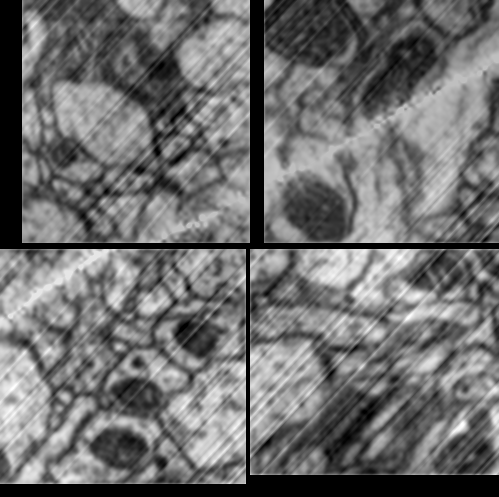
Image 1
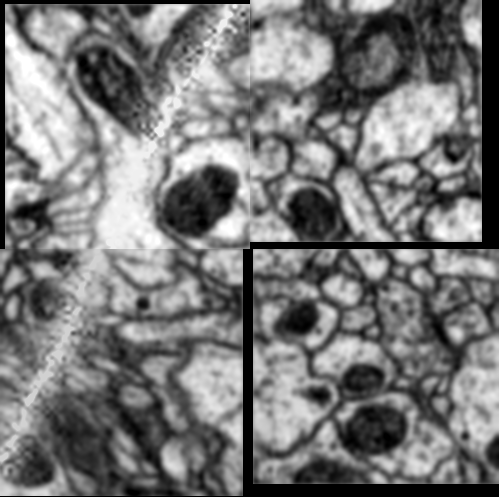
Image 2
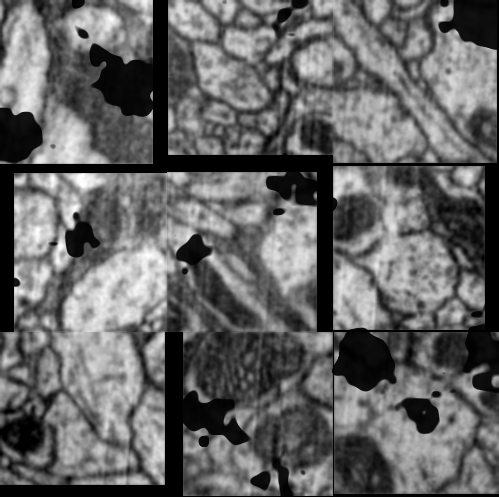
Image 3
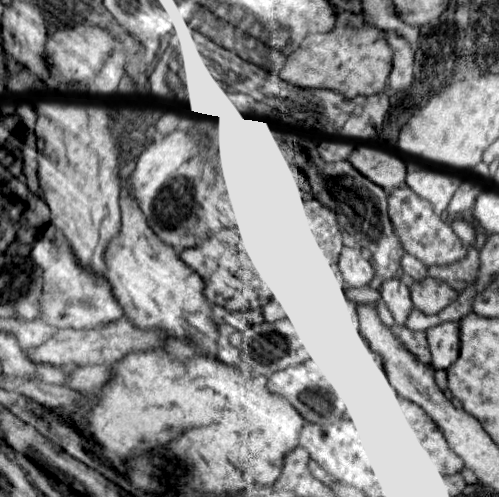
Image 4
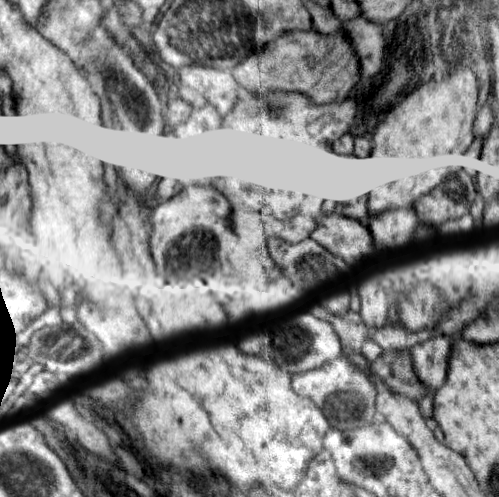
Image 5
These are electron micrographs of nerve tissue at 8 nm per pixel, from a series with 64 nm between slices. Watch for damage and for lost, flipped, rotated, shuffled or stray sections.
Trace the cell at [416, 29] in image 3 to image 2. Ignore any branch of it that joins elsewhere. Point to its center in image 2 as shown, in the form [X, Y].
[470, 320]

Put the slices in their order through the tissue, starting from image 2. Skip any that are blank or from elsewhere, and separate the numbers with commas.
2, 1, 5, 4, 3

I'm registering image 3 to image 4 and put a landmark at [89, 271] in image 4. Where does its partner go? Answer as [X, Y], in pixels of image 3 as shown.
[106, 430]

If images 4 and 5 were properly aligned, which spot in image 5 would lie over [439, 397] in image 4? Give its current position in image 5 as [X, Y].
[421, 426]

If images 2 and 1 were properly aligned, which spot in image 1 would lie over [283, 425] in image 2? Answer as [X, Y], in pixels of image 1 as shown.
[211, 442]

